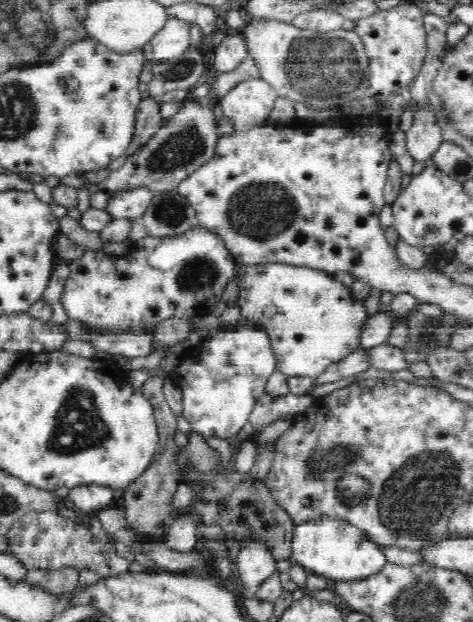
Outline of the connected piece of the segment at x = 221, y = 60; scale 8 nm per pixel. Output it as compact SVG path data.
M227 31L224 40L215 50L215 74L220 76L232 71L247 57L248 49L243 34Z

